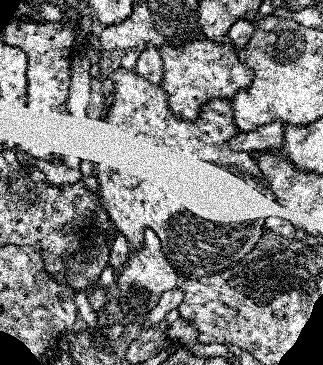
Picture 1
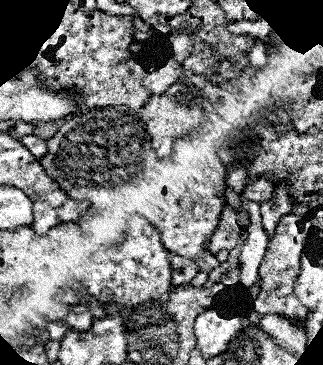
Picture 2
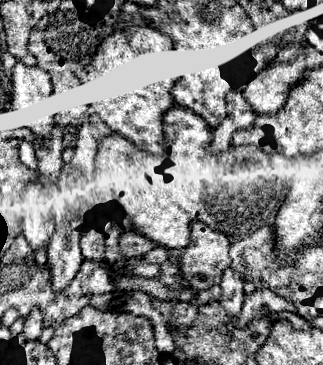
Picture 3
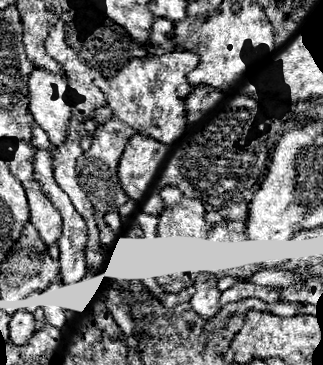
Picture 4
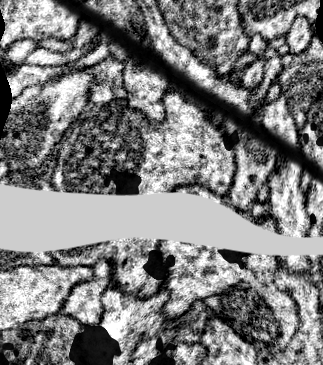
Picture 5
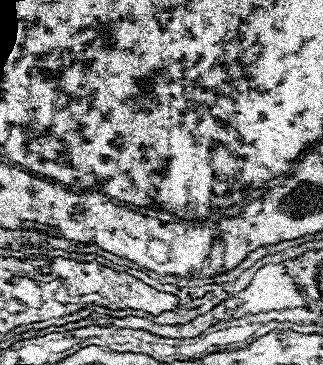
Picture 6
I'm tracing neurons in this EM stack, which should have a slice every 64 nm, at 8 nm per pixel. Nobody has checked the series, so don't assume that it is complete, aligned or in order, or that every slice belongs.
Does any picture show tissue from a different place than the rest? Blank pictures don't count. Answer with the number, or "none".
6

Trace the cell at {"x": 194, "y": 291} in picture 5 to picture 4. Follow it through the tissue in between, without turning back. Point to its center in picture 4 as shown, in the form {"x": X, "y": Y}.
{"x": 152, "y": 96}

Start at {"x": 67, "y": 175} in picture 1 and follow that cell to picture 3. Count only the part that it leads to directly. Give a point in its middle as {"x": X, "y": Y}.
{"x": 92, "y": 244}

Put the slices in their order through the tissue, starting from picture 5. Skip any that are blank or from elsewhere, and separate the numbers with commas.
5, 4, 3, 2, 1

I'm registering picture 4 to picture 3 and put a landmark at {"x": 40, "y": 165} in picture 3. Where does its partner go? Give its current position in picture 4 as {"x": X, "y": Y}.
{"x": 53, "y": 150}

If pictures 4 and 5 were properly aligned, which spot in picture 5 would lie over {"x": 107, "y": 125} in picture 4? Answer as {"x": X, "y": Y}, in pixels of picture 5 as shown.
{"x": 246, "y": 209}

